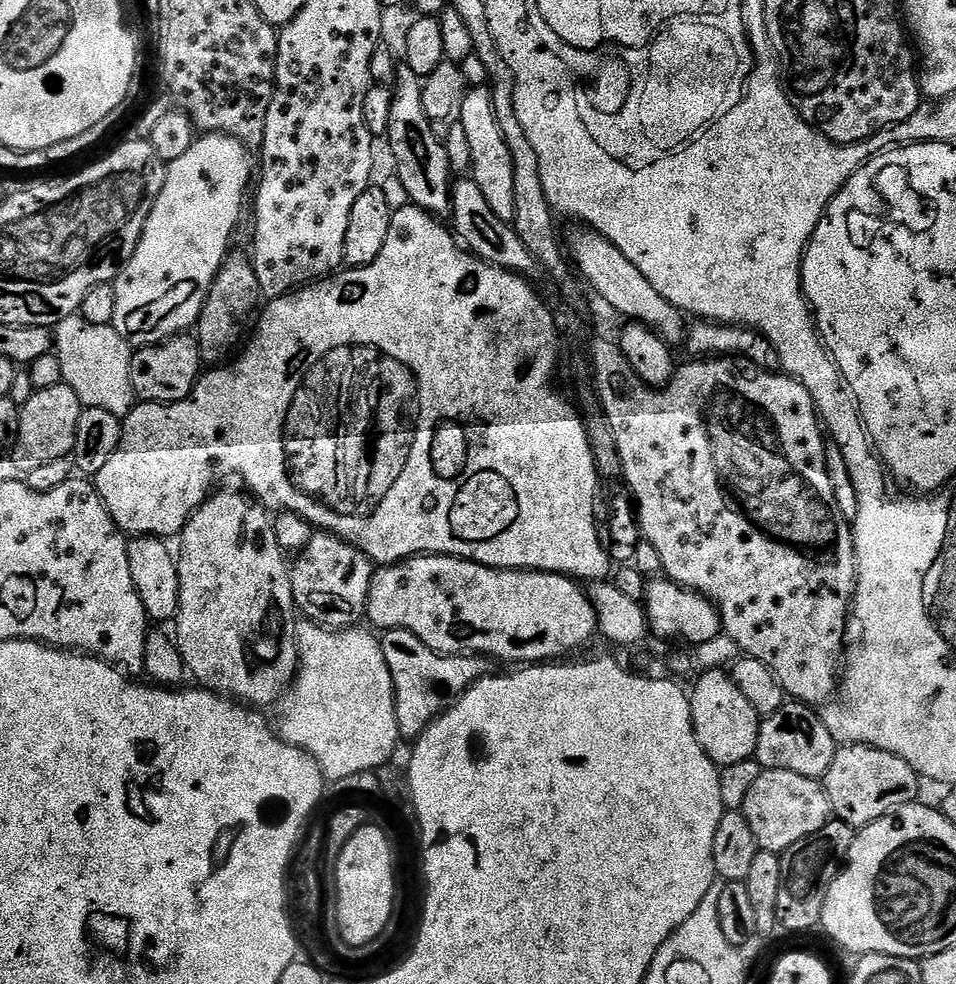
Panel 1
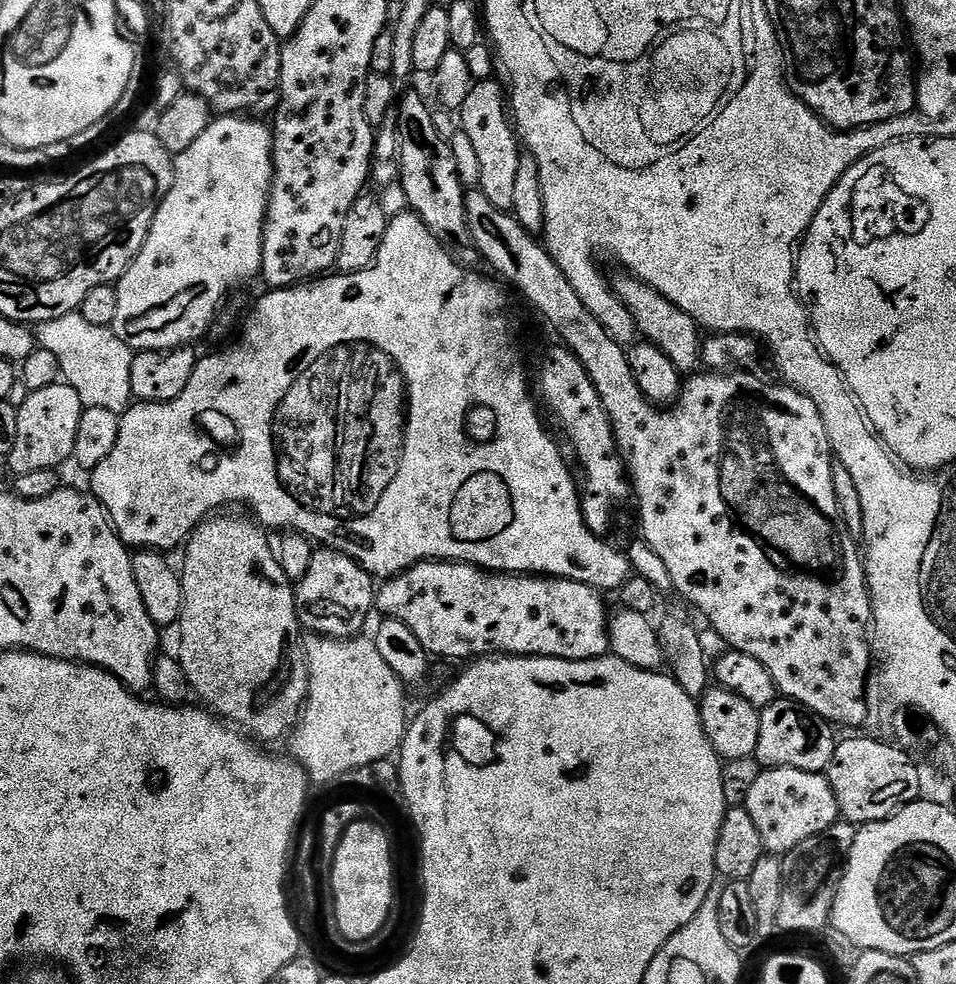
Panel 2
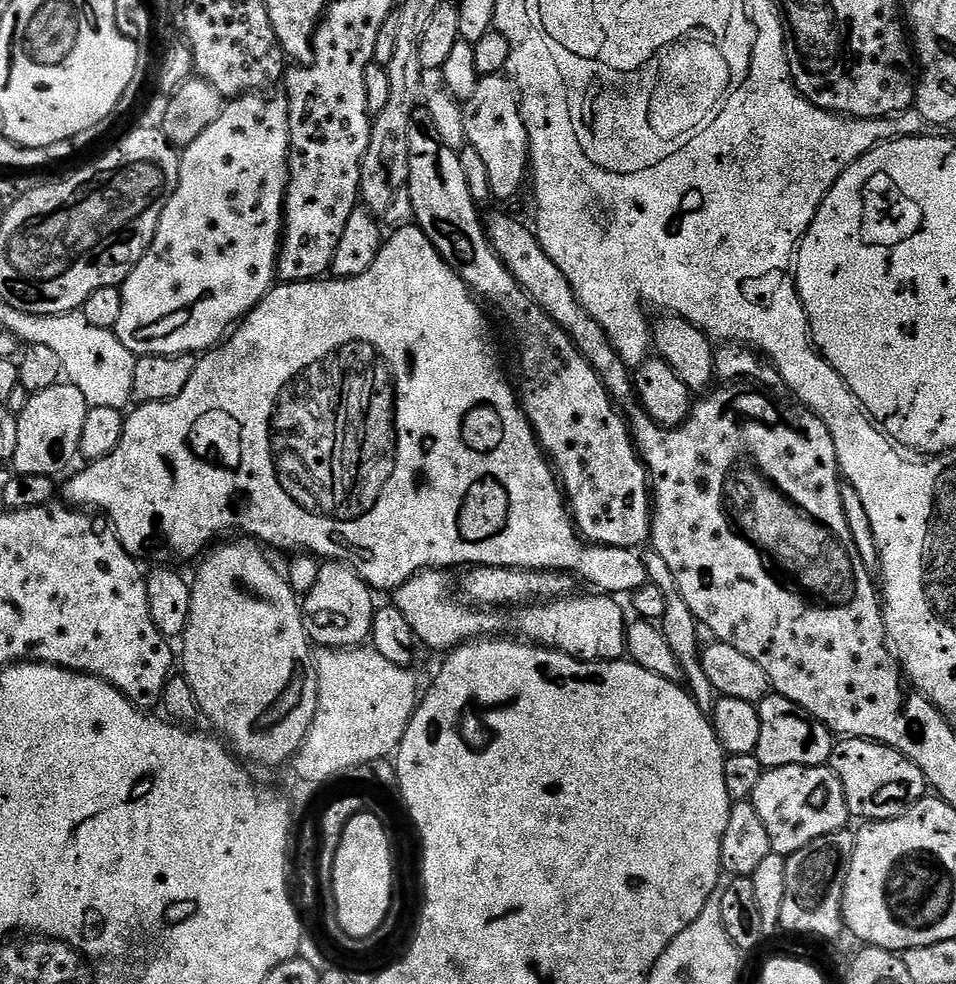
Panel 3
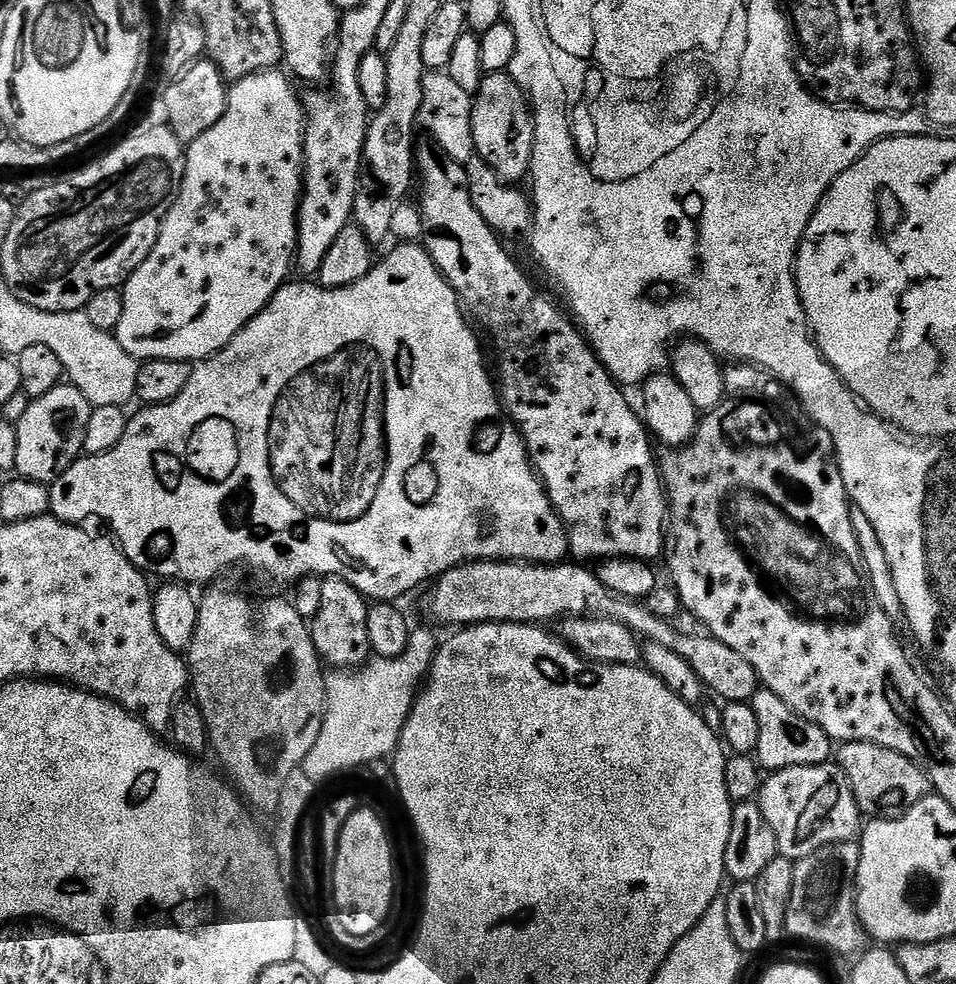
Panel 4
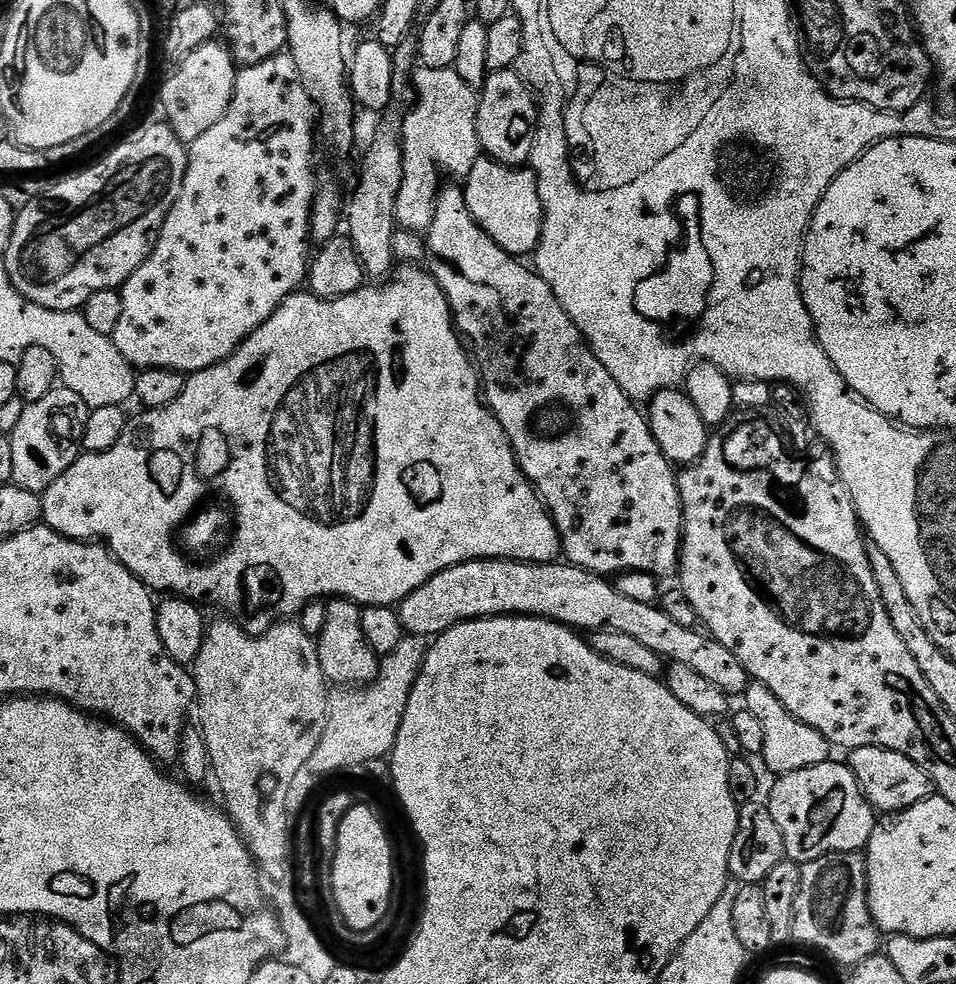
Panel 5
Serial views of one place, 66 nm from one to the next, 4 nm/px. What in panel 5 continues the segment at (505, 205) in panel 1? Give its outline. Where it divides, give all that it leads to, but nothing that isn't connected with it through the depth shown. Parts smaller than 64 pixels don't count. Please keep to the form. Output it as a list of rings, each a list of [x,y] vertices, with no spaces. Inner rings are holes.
[[[506,68],[500,72],[489,71],[478,97],[476,130],[483,155],[505,166],[527,165],[534,147],[534,133],[538,128],[538,100],[532,88],[516,71]]]

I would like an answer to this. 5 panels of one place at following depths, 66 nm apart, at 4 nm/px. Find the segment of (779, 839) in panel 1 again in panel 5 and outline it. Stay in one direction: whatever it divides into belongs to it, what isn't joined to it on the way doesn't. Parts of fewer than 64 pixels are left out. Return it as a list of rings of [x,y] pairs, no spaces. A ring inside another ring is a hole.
[[[829,762],[787,772],[775,781],[766,799],[770,818],[782,830],[784,854],[801,865],[831,852],[859,852],[867,849],[878,823],[847,763]]]

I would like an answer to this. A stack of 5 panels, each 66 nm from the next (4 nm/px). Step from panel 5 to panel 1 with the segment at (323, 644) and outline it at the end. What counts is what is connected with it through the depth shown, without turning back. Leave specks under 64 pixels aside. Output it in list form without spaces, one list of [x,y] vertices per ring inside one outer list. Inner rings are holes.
[[[317,531],[291,561],[292,597],[309,621],[339,630],[359,625],[368,610],[368,591],[374,565],[371,558],[331,532]]]

